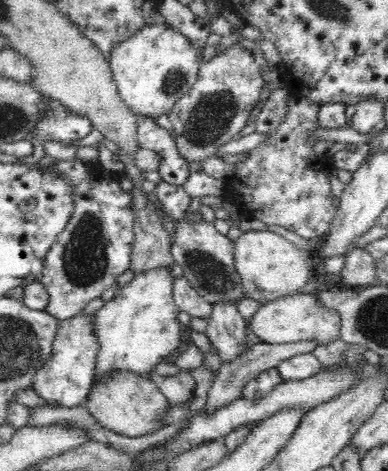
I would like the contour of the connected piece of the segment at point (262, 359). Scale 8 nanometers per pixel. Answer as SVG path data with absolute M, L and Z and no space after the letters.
M304 338L304 340L296 340L296 342L284 342L284 344L268 344L256 343L253 344L241 357L238 357L234 362L223 363L218 376L215 376L208 393L205 406L199 411L204 417L215 415L215 412L222 410L234 400L240 398L242 386L248 382L248 378L256 376L258 372L263 372L265 369L275 367L280 360L284 360L290 356L298 356L299 354L312 353L313 350L320 346L323 340L319 338Z

